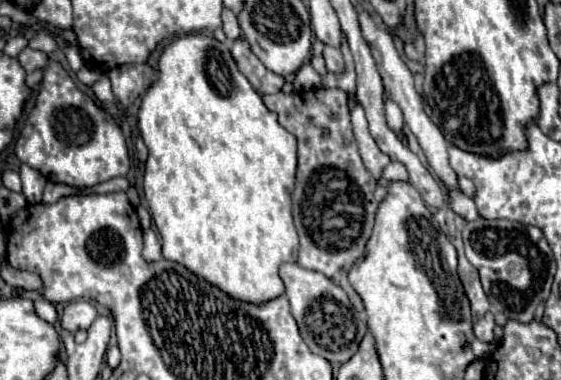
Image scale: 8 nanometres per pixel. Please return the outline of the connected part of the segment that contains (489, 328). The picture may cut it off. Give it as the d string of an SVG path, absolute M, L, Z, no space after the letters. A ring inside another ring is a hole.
M487 312L481 320L477 320L477 322L473 324L473 334L475 334L481 342L493 342L493 328L495 328L493 314Z

